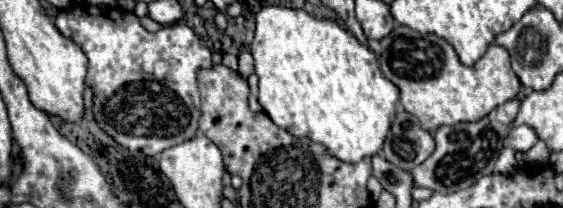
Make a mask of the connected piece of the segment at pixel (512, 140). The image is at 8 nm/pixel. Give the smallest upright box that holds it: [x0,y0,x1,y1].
[508,124,538,152]

